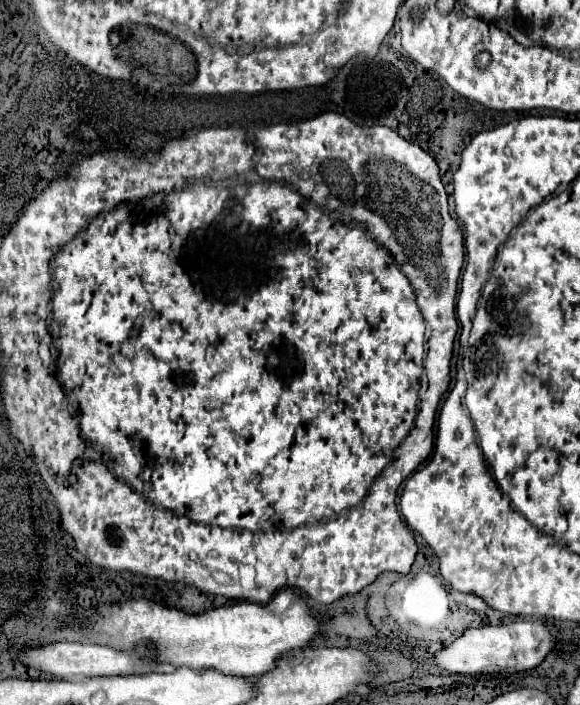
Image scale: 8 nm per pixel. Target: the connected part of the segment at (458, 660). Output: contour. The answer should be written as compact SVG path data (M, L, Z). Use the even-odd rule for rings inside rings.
M512 622L506 626L482 626L466 630L450 646L442 648L434 662L452 674L496 674L536 668L552 650L552 632L542 622Z

